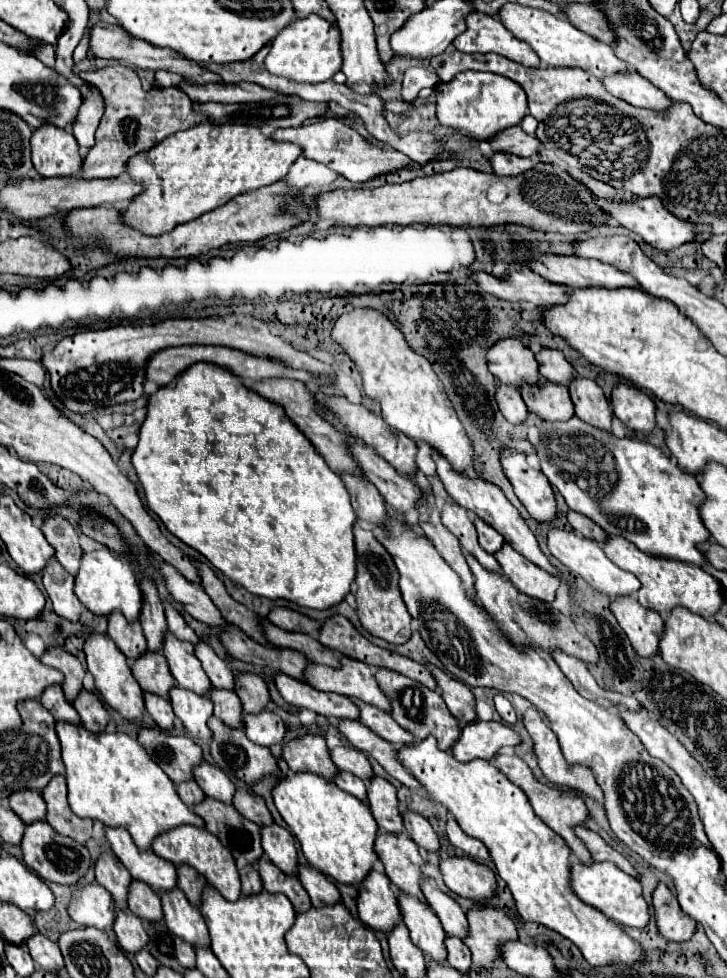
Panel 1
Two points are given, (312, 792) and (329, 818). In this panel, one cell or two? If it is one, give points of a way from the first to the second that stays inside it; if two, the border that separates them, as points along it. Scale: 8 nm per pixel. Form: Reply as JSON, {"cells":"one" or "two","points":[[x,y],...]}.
{"cells":"one","points":[[319,805]]}

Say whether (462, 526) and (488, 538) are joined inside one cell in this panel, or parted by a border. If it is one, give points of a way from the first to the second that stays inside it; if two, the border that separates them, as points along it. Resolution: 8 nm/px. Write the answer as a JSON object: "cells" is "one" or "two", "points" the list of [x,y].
{"cells":"two","points":[[473,522],[478,534],[479,544],[483,547],[484,551],[487,551],[489,552],[489,554],[494,555]]}

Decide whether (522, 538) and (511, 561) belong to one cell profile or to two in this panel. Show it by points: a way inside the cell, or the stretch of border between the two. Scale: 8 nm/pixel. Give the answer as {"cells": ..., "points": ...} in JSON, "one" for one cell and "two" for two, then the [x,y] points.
{"cells":"two","points":[[505,542],[509,543],[519,554],[525,556],[527,560],[531,560],[539,568],[547,570],[552,575],[561,577]]}

